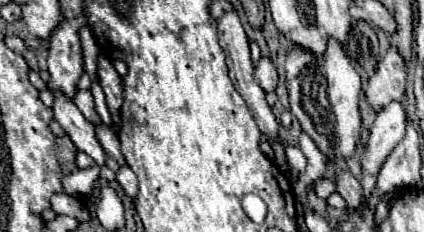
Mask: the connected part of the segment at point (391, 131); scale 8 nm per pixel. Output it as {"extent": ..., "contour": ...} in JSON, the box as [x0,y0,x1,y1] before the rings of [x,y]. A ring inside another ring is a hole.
{"extent":[362,100,406,202],"contour":[[[394,100],[376,114],[376,120],[370,130],[368,146],[364,150],[364,158],[362,158],[364,202],[374,190],[376,174],[378,174],[384,158],[404,138],[404,134],[406,134],[406,112],[404,112],[404,106]]]}

